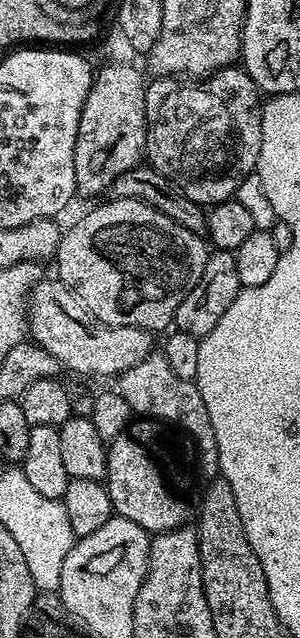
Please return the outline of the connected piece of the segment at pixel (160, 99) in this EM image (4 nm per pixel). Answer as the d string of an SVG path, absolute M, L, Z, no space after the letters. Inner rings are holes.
M238 65L226 66L202 80L184 80L179 76L155 76L152 79L147 82L145 92L145 158L151 169L166 178L180 194L204 208L234 199L241 180L245 180L245 176L252 173L259 164L261 91L255 81Z

